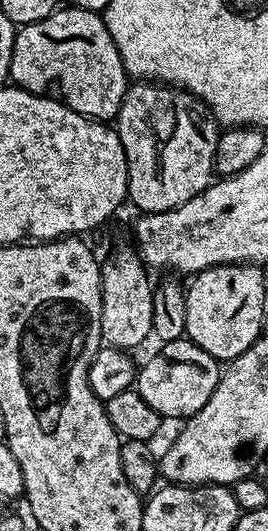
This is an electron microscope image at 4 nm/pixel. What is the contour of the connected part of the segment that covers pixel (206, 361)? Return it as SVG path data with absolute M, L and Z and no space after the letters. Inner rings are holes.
M187 338L169 340L163 347L161 352L154 353L144 365L139 365L134 381L135 391L162 418L187 418L198 414L198 410L210 402L210 394L214 394L218 386L222 375L221 365L213 356L206 354L206 350Z

